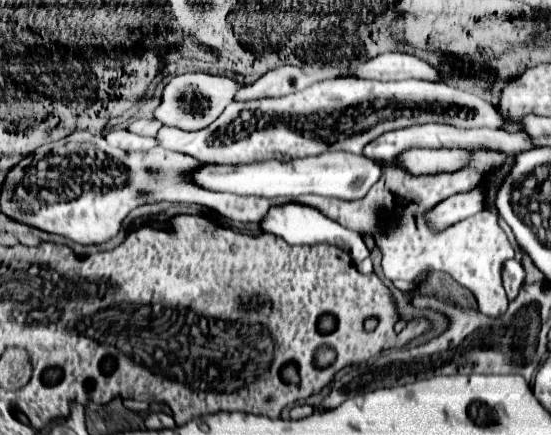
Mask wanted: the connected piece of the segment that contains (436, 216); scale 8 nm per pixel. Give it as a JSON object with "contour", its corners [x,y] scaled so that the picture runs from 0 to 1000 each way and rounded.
{"contour":[[[873,416],[855,439],[840,444],[840,448],[822,448],[822,453],[793,467],[786,480],[775,485],[771,513],[782,531],[804,531],[804,526],[819,522],[822,513],[877,485],[877,453],[880,453],[880,434],[877,434],[877,416]]]}

